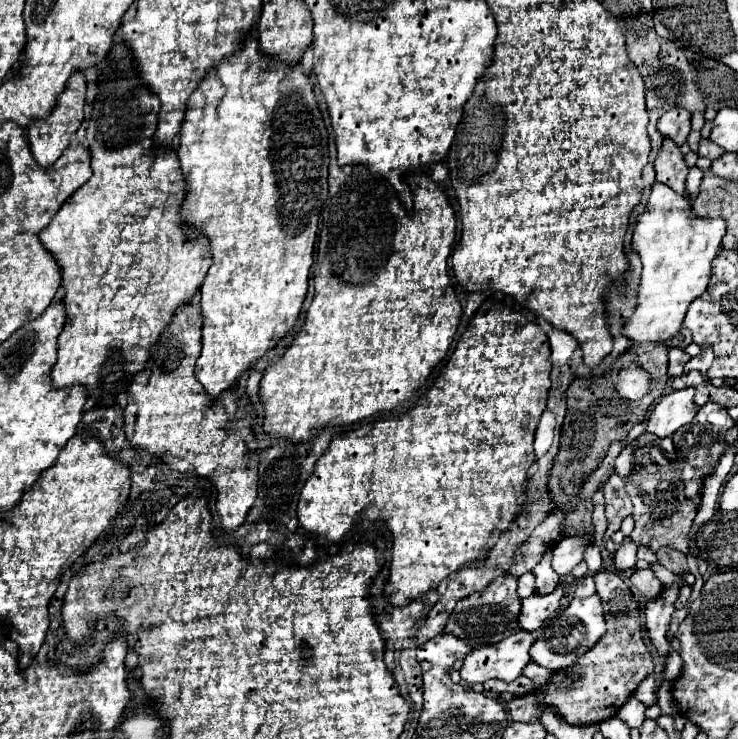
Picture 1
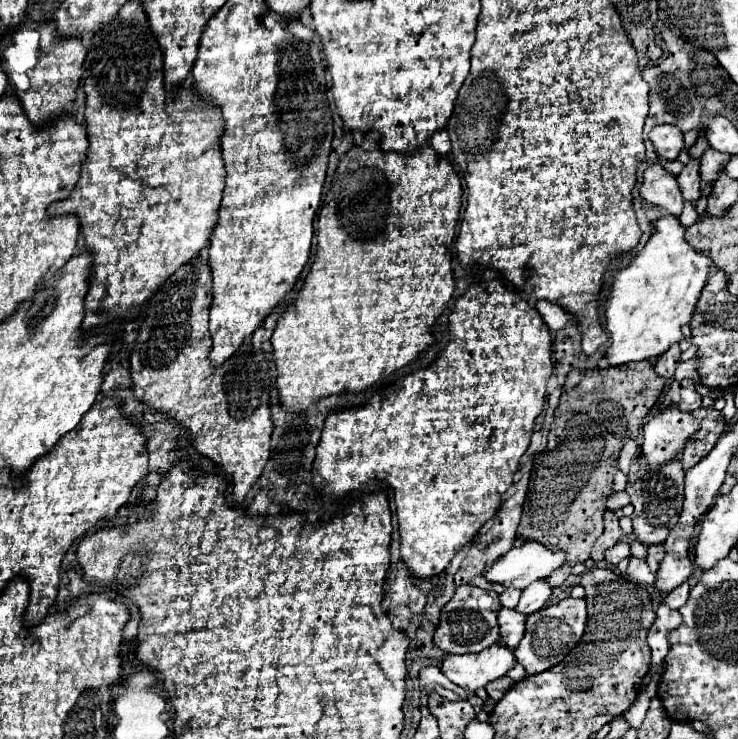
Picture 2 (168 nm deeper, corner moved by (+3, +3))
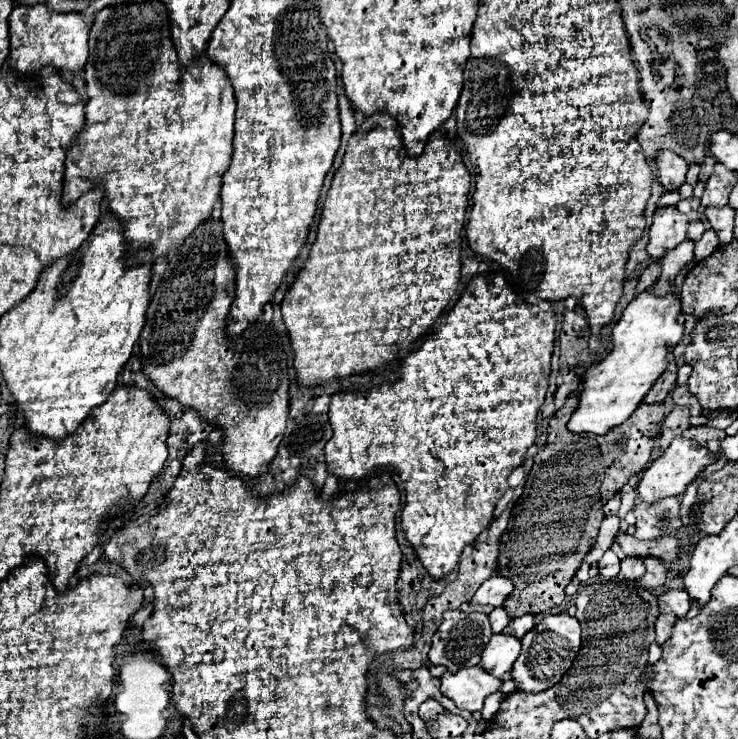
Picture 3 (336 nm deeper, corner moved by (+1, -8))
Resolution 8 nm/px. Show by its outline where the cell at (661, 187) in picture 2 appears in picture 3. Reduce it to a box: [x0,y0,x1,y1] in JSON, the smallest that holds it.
[647,206,687,260]

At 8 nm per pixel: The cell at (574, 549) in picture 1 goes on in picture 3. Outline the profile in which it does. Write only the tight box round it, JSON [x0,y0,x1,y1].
[469,576,513,606]

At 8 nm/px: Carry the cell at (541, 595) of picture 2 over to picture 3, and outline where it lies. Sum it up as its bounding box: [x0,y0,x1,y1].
[503,616,535,638]

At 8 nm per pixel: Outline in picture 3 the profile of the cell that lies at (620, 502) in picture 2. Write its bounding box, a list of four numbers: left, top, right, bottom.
[585,516,619,564]

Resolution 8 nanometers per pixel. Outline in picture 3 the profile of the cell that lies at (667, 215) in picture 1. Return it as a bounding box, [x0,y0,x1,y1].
[567,292,683,436]

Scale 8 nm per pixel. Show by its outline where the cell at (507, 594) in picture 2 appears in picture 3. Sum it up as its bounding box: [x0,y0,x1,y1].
[489,608,511,634]

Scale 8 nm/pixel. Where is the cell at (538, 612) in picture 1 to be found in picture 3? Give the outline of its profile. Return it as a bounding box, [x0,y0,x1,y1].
[481,634,521,676]

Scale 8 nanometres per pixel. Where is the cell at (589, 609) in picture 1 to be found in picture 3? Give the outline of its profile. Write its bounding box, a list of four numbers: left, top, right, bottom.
[511,614,581,694]

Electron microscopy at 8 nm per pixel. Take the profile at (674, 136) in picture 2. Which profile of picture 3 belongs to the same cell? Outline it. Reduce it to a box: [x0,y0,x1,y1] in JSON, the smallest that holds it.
[653,150,689,192]

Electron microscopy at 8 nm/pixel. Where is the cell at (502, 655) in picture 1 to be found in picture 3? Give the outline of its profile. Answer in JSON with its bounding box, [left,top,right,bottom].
[441,666,501,712]

